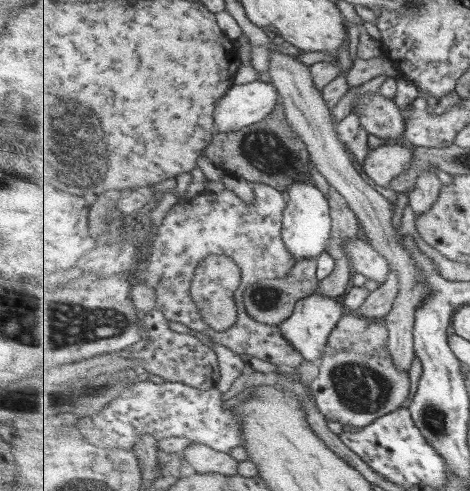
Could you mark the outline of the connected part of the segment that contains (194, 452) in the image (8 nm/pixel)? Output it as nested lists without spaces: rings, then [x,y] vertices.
[[[192,443],[183,450],[182,457],[190,463],[196,473],[237,475],[239,462],[226,452],[219,452],[207,444]]]

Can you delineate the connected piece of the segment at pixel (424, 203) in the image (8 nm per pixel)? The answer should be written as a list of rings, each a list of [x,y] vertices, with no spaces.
[[[437,171],[422,172],[416,180],[416,187],[409,192],[409,206],[415,216],[429,212],[433,205],[437,205],[440,191],[444,188]]]

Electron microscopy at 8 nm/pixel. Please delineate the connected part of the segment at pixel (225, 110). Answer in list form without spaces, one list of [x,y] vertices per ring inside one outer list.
[[[274,83],[234,84],[216,104],[216,132],[231,133],[258,124],[271,115],[282,96]]]

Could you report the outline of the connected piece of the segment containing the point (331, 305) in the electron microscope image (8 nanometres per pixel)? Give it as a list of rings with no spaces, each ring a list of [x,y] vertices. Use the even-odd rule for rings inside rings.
[[[315,292],[311,296],[298,300],[293,314],[285,322],[280,322],[278,326],[282,328],[285,338],[290,340],[298,351],[302,352],[307,361],[318,362],[321,361],[327,346],[329,346],[328,342],[334,328],[347,313],[342,298],[331,298]]]

